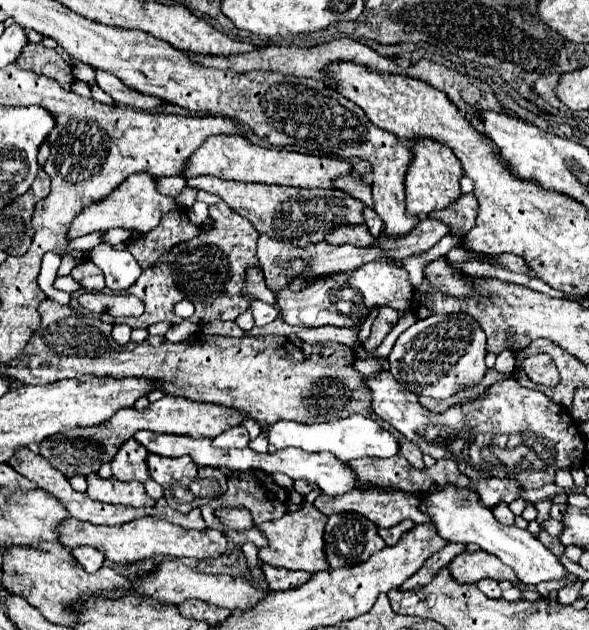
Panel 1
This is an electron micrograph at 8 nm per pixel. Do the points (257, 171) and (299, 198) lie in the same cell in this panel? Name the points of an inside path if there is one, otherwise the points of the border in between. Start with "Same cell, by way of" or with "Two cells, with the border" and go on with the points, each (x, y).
Two cells, with the border (187, 178), (213, 176), (224, 180), (255, 182), (264, 183), (267, 185), (280, 185), (305, 189), (334, 188)

